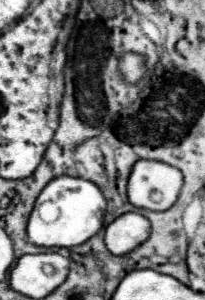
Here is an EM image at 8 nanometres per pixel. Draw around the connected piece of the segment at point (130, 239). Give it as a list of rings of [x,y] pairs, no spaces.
[[[126,212],[106,226],[106,248],[116,256],[124,256],[140,246],[148,236],[148,218],[138,212]]]

